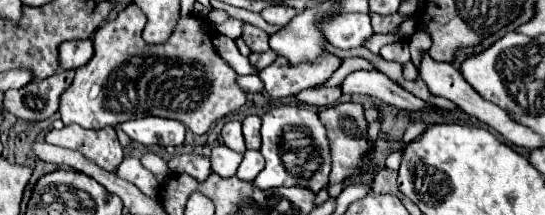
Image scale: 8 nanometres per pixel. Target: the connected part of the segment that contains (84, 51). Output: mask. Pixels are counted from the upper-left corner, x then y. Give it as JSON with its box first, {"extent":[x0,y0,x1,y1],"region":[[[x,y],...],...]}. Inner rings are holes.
{"extent":[60,40,92,70],"region":[[[70,40],[60,46],[60,68],[76,70],[92,58],[92,40]]]}

